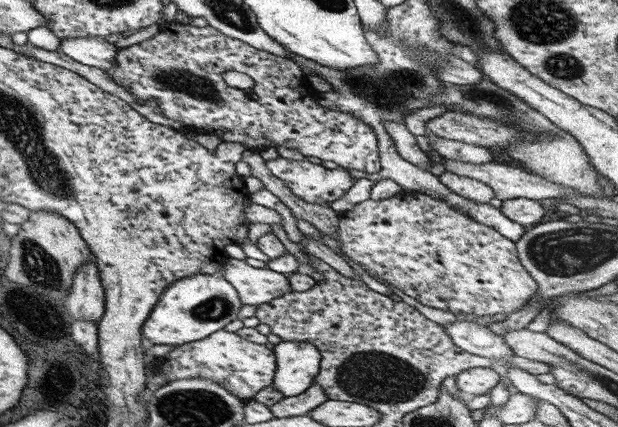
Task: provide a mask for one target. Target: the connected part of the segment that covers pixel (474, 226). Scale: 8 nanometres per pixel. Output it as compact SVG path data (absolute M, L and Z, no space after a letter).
M403 189L385 199L368 198L337 215L338 247L349 262L421 305L493 317L521 310L537 293L537 282L519 262L514 242L445 200Z

